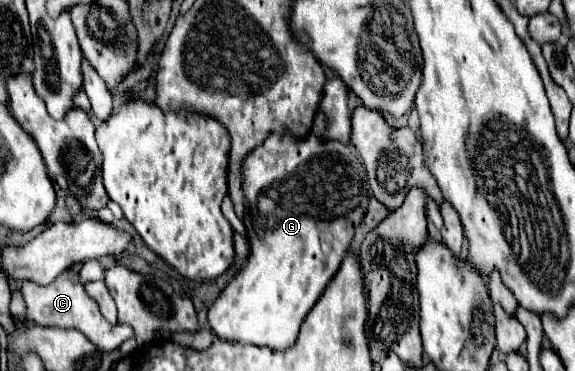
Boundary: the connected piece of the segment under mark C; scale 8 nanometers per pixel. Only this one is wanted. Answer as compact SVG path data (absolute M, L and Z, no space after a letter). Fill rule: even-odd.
M75 267L63 271L59 279L55 279L51 285L37 285L33 281L23 281L21 293L27 303L27 321L41 325L41 327L59 327L63 329L77 329L81 331L91 343L95 343L99 349L115 349L119 347L127 337L133 337L133 329L117 323L111 325L103 319L99 313L99 307L93 297L87 295L83 283L79 281L79 271Z

